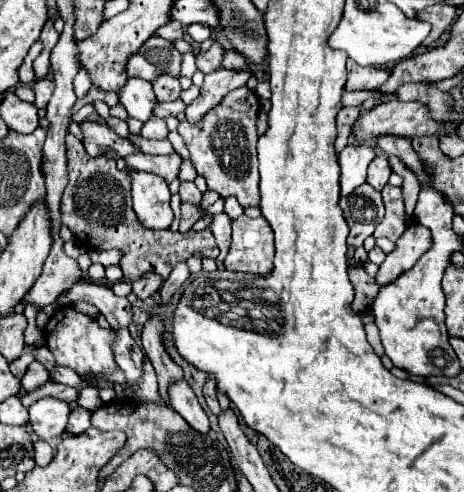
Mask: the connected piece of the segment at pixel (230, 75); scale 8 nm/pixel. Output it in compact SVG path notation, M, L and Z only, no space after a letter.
M218 67L216 71L208 73L204 77L204 85L200 87L200 95L186 107L186 119L190 123L200 121L206 115L206 111L210 111L212 107L216 107L216 103L220 103L220 99L226 95L226 91L246 85L250 75L252 75L252 71L248 71L248 69L232 71L226 67Z

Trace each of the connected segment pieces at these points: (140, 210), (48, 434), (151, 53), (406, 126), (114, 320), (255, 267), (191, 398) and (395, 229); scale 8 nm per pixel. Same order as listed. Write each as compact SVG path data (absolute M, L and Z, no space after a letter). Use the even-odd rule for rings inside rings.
M110 149L105 155L108 159L116 161L120 171L128 171L132 177L132 203L138 219L148 229L168 229L174 213L170 209L170 191L168 183L152 173L136 171L124 163L124 159L118 159L114 150Z
M46 397L30 407L30 427L42 441L52 441L66 429L72 407L56 397Z
M158 35L148 39L148 57L144 53L136 53L128 61L128 75L152 81L160 75L180 77L182 53L174 47L174 43L160 39Z
M386 101L362 115L354 127L354 135L360 141L374 141L376 135L436 135L438 123L430 115L428 107L420 101Z
M80 279L64 295L60 295L56 299L56 303L58 305L74 305L80 299L96 305L112 329L114 327L128 327L132 321L132 306L126 297L116 297L110 287L100 285L100 283L92 283L88 279Z
M240 215L238 219L234 219L232 221L232 245L226 255L226 269L268 275L272 271L272 259L274 259L274 243L272 243L272 229L268 227L268 221L264 217L250 219L246 215Z
M182 379L180 383L174 383L170 389L170 405L174 411L178 411L186 423L200 431L200 433L210 433L210 421L204 413L204 409L200 407L192 387Z
M386 185L382 189L384 205L386 205L386 215L382 223L376 227L374 237L388 237L390 241L398 241L404 229L408 227L408 215L404 211L404 197L402 197L401 187Z

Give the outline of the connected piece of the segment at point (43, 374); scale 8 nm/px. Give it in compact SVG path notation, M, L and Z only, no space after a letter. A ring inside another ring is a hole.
M32 361L32 363L28 365L28 369L26 369L26 375L22 377L24 391L30 391L30 389L34 389L34 387L42 385L42 383L46 383L48 379L50 379L50 373L48 373L48 369L46 369L42 363L38 363L38 361Z

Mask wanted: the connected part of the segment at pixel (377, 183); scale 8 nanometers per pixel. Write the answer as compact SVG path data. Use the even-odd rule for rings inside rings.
M378 155L374 159L374 163L368 167L368 183L374 187L374 189L382 189L386 183L388 183L388 177L390 177L392 169L390 169L390 163L388 163L388 157L386 155Z

